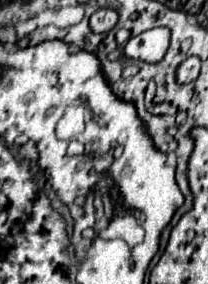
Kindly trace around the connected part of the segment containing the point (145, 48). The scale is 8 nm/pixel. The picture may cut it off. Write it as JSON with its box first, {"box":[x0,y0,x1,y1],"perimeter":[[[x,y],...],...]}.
{"box":[125,27,171,62],"perimeter":[[[156,27],[137,36],[125,44],[125,56],[143,62],[161,62],[170,44],[171,32],[166,27]]]}

